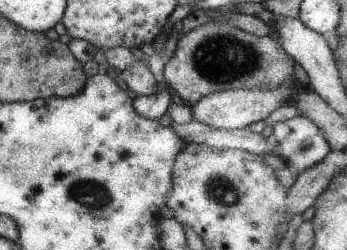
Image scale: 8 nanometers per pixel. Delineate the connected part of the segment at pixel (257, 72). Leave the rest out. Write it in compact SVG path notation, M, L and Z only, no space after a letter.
M210 21L185 33L177 41L177 47L164 68L164 77L169 86L177 93L177 100L190 107L197 104L206 95L234 89L273 89L285 79L294 77L293 66L297 63L283 45L273 37L257 35L231 26L227 21Z

